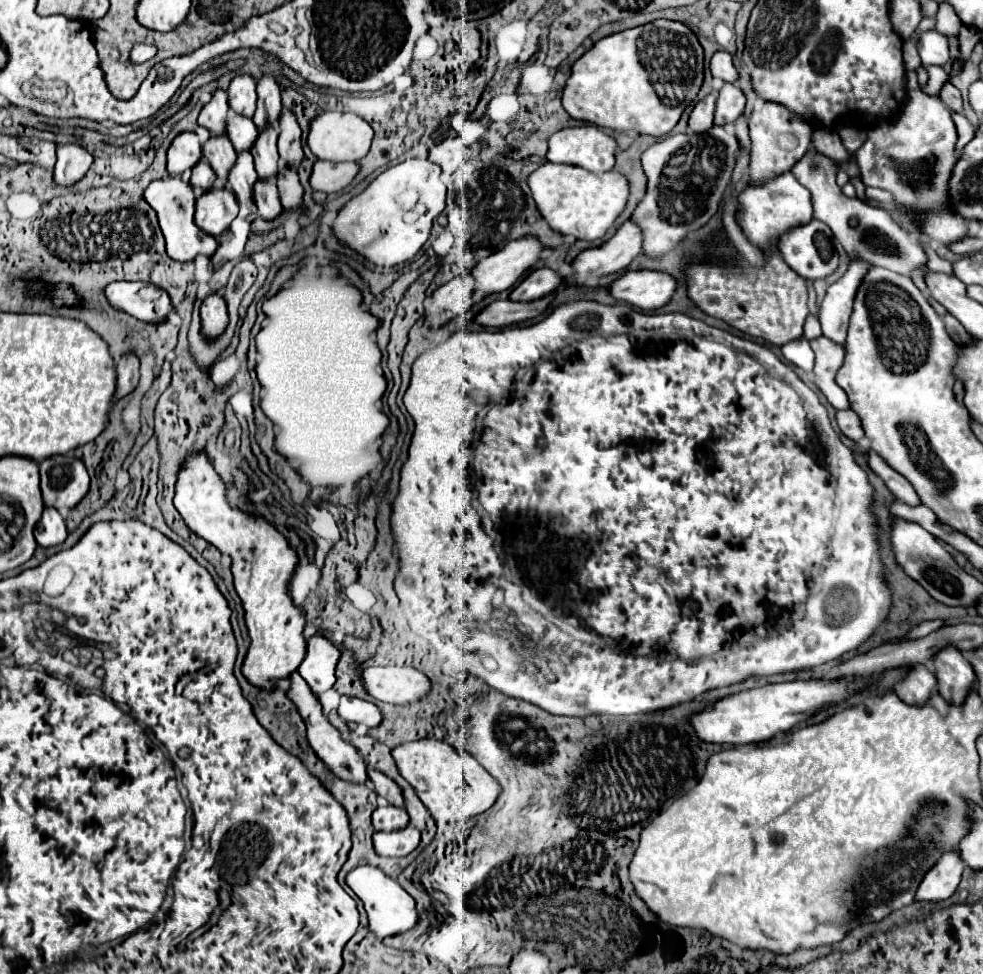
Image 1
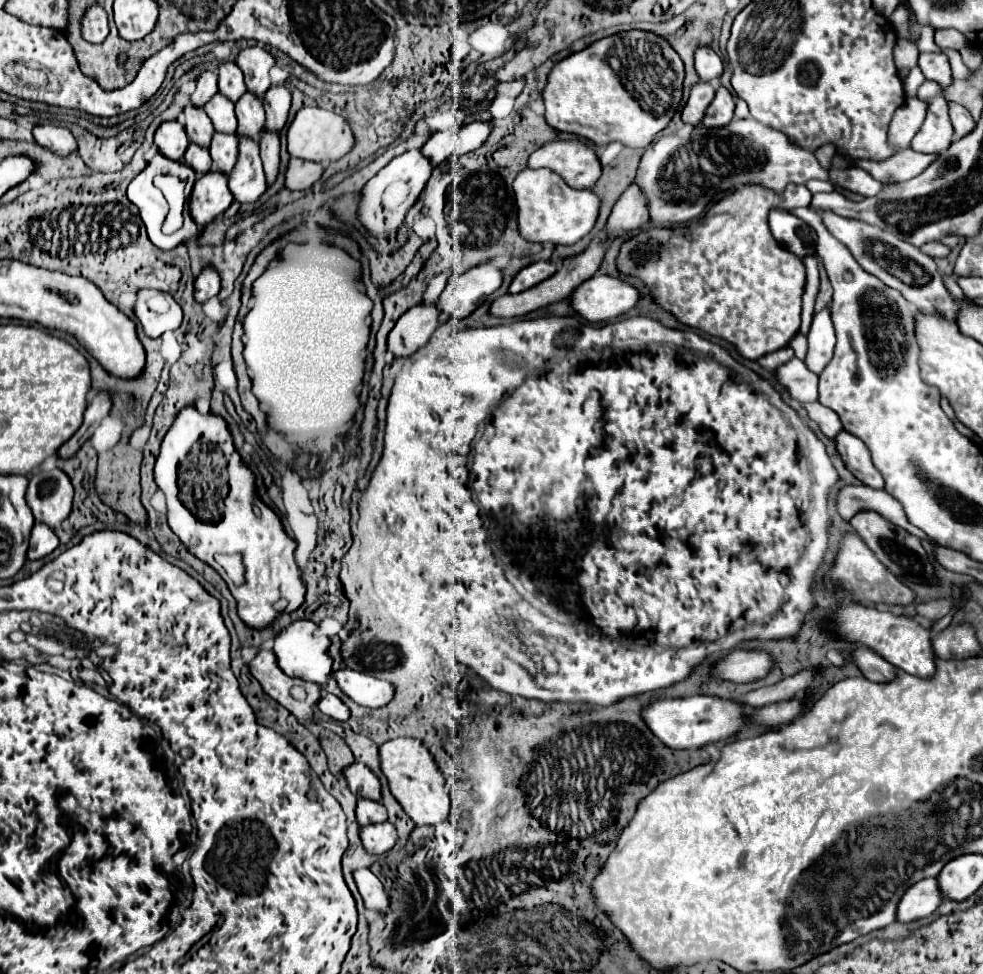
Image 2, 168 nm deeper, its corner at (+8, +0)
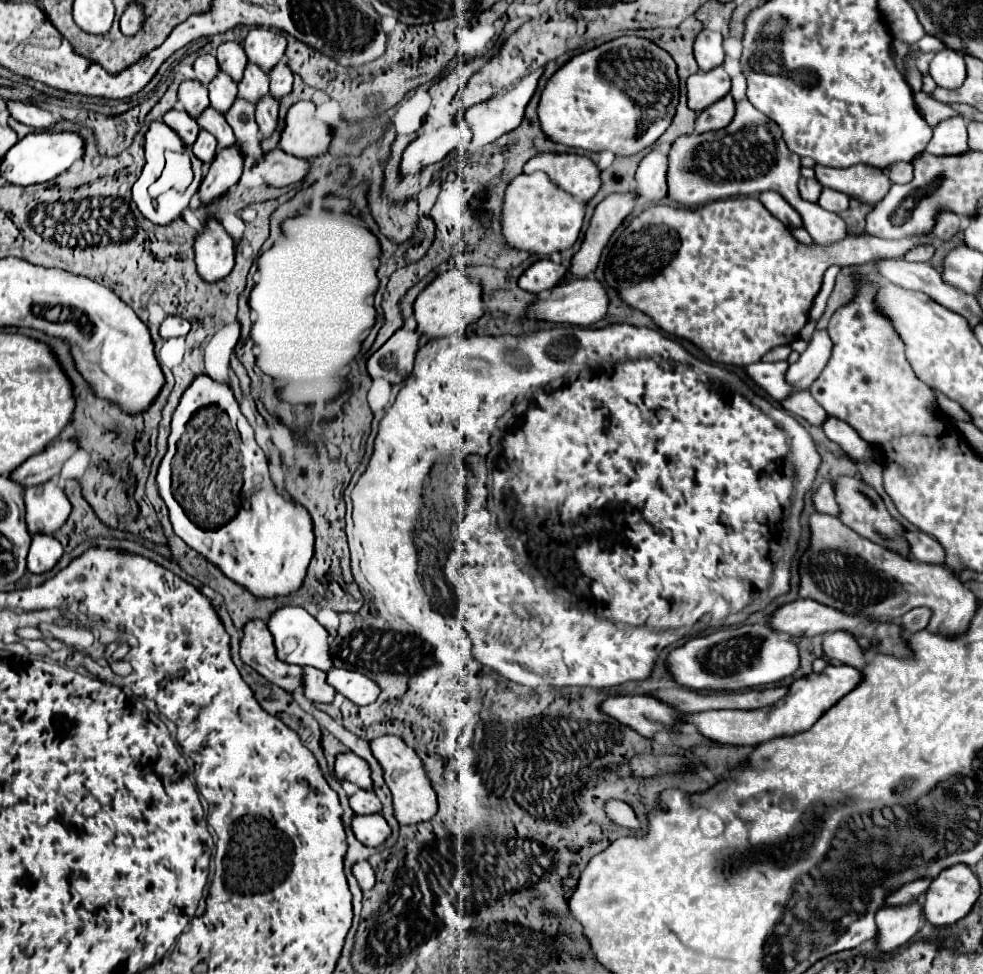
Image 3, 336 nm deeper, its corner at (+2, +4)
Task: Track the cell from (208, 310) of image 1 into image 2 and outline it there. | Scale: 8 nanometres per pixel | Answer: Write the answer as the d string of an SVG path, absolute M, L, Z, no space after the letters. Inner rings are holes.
M207 268L195 278L195 300L199 304L203 304L217 294L219 294L219 274L215 270Z

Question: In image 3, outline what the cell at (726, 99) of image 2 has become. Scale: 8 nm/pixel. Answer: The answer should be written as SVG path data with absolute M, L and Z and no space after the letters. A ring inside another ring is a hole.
M727 94L725 98L715 102L713 106L699 112L699 116L695 120L695 132L703 134L709 130L721 130L733 120L733 116L735 116L735 102Z

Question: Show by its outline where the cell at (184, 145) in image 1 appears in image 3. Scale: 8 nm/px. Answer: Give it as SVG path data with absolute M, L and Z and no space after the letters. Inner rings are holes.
M169 110L163 116L163 122L167 122L167 126L175 128L175 132L183 138L185 146L191 146L197 140L199 126L187 112L183 112L183 110Z

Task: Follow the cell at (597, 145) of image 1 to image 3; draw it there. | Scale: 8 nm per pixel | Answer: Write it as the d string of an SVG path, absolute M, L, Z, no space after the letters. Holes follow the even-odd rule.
M537 154L537 158L531 158L523 166L523 172L533 174L537 170L545 172L557 188L565 190L583 204L587 204L599 192L601 186L599 170L587 156Z

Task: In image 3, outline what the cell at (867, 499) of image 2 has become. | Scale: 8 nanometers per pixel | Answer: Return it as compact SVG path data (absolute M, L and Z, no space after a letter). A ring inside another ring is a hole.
M825 482L817 488L817 492L813 494L813 506L817 512L823 512L823 514L831 514L831 516L839 514L839 508L835 506L835 492L831 482Z

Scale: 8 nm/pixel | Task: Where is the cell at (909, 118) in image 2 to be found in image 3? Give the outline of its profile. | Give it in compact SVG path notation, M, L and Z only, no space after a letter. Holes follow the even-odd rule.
M941 50L935 54L929 66L929 74L943 88L959 88L965 82L965 60L953 50Z

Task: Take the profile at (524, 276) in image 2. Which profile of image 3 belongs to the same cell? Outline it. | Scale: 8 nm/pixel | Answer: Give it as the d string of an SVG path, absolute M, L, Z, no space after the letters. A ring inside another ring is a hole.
M539 260L521 274L519 286L531 294L541 294L543 290L551 290L559 286L565 274L567 274L565 266L553 264L551 260Z

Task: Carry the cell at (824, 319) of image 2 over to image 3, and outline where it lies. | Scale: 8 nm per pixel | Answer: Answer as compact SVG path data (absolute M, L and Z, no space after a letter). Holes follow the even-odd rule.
M817 330L809 342L809 348L799 356L795 364L791 364L785 372L785 380L793 386L793 390L807 390L817 376L821 374L823 366L829 362L831 354L831 338L825 330Z

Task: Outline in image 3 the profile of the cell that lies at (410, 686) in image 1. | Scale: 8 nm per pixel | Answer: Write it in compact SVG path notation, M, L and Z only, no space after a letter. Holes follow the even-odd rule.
M331 668L327 672L327 684L333 686L337 694L345 696L357 706L367 706L375 702L375 698L379 696L379 688L373 680L369 680L359 672L351 672L343 668Z

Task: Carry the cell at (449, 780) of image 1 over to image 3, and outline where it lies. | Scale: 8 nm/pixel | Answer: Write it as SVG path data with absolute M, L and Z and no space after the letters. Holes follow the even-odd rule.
M379 736L371 742L371 752L379 760L385 772L385 782L393 796L393 810L395 810L397 822L399 824L419 824L419 822L425 822L427 818L433 818L433 814L437 812L437 794L415 750L411 750L399 736Z

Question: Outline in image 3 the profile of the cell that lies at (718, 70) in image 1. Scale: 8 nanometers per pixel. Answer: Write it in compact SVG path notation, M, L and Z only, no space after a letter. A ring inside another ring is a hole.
M709 28L701 30L693 44L693 54L697 60L697 66L707 72L719 64L723 64L725 52L723 52L723 36L721 32L713 32Z

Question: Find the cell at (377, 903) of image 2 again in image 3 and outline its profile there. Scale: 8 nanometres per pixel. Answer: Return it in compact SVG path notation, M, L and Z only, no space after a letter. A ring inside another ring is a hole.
M355 862L355 866L351 868L351 872L357 878L361 890L369 890L375 884L375 872L369 866L369 862Z

